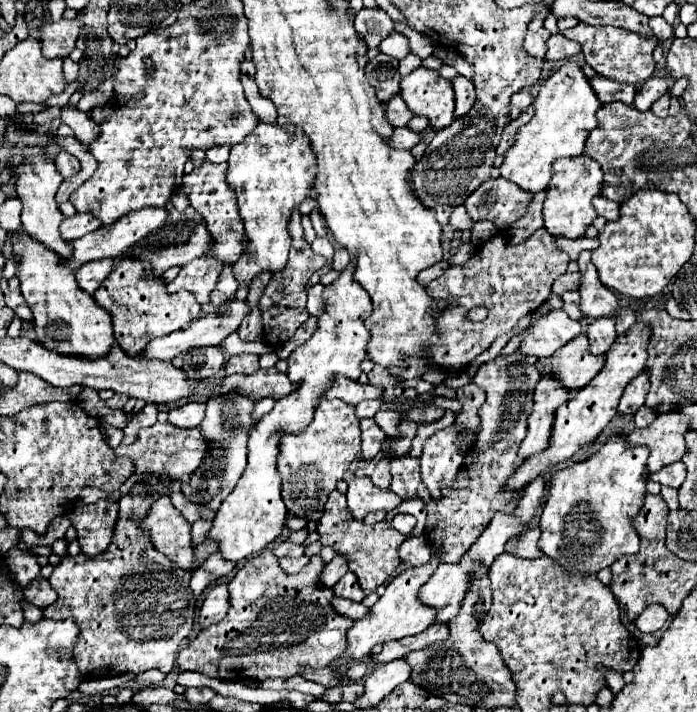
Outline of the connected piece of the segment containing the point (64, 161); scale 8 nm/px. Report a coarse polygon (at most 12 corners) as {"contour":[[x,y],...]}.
{"contour":[[57,153],[55,165],[63,177],[79,173],[77,157]]}

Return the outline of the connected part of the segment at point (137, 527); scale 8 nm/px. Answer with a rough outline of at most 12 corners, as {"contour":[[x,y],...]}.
{"contour":[[119,499],[109,547],[63,555],[43,617],[77,621],[87,679],[169,673],[197,601]]}

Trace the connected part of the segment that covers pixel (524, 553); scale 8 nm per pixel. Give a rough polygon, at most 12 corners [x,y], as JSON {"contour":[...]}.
{"contour":[[531,527],[509,539],[505,551],[527,559],[539,557],[541,529]]}

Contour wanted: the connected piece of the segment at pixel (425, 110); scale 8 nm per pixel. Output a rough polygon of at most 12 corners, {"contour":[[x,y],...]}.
{"contour":[[421,65],[401,79],[401,97],[435,129],[455,119],[453,85]]}

